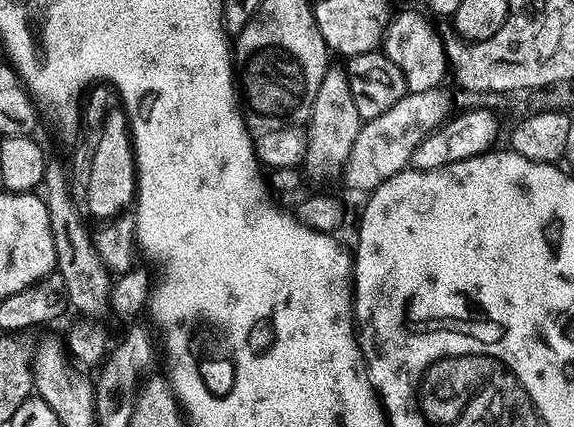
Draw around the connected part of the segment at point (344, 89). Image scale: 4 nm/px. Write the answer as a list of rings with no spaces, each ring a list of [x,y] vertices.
[[[327,65],[324,78],[316,92],[313,112],[310,114],[307,134],[309,136],[308,152],[305,154],[303,169],[307,177],[318,180],[336,177],[343,171],[349,158],[352,146],[363,125],[356,102],[352,97],[351,85],[348,82],[346,69],[343,65]]]

